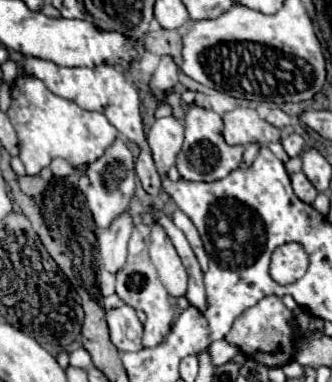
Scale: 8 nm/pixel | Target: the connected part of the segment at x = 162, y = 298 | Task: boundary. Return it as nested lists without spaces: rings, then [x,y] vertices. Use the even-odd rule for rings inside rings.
[[[135,225],[133,235],[129,239],[129,255],[127,263],[121,271],[117,271],[117,287],[115,293],[131,307],[141,309],[147,315],[145,321],[145,331],[143,331],[143,347],[157,347],[171,331],[171,321],[173,321],[173,309],[171,309],[171,297],[161,285],[157,277],[157,269],[149,261],[147,245],[149,245],[149,233],[151,229],[147,225]]]

